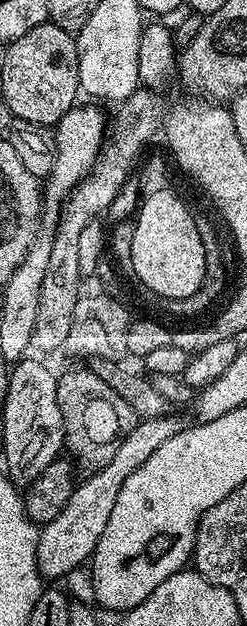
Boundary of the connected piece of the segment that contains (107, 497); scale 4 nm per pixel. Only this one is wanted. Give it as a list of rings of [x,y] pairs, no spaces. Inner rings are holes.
[[[168,414],[151,419],[140,419],[133,431],[128,432],[126,438],[117,446],[117,454],[109,458],[103,468],[96,468],[84,484],[76,483],[71,497],[65,502],[64,508],[48,524],[39,528],[37,542],[37,566],[40,576],[48,581],[55,582],[58,576],[67,576],[74,568],[79,568],[90,561],[95,553],[97,542],[101,534],[105,534],[105,525],[109,523],[109,514],[113,514],[113,506],[117,503],[117,494],[121,494],[121,486],[125,486],[125,478],[161,446],[173,434],[181,431],[181,423],[175,414]]]

